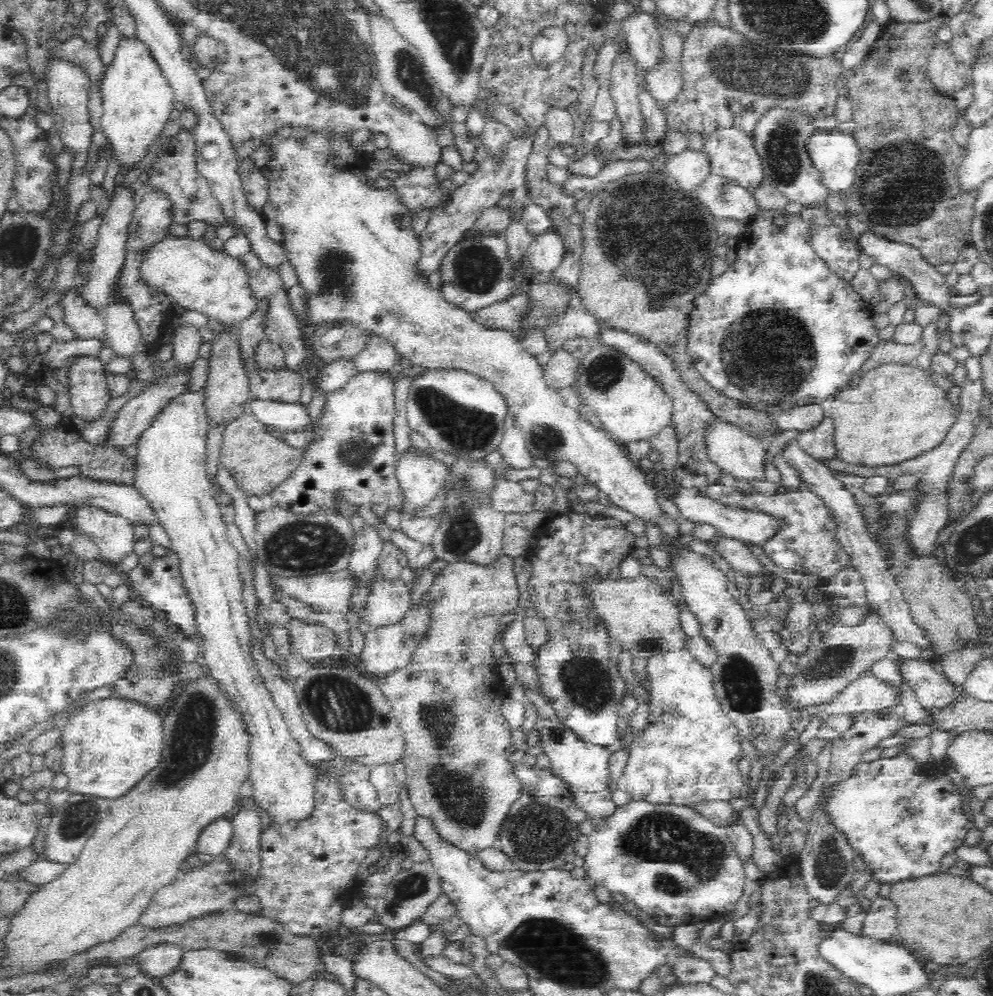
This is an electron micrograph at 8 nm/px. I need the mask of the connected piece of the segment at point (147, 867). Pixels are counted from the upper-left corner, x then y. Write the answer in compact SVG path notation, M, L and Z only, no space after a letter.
M212 674L207 676L199 676L195 679L179 681L168 700L168 708L164 712L164 720L162 720L162 728L164 730L164 756L162 762L158 764L158 768L154 768L142 782L136 784L134 790L130 790L126 796L111 801L109 812L97 824L93 830L91 837L87 839L86 845L83 847L82 853L75 863L68 865L64 874L57 880L46 884L41 890L32 896L24 909L11 921L9 926L9 934L6 937L6 953L2 960L4 976L16 976L18 974L39 972L41 966L46 961L54 959L70 958L74 954L78 954L86 950L89 946L104 942L105 940L114 938L124 929L139 923L141 915L150 907L153 897L166 886L171 886L181 876L180 867L186 858L196 856L198 842L201 832L212 822L220 818L225 818L230 810L234 810L239 806L239 790L241 784L248 780L250 766L250 732L249 727L245 724L245 715L242 714L240 702L234 694L230 694L230 690L226 686L222 686L220 679Z

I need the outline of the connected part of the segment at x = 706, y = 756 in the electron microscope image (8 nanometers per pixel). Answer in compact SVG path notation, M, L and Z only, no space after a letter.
M688 649L676 652L668 652L664 655L659 655L648 660L648 675L650 675L650 704L649 704L649 716L646 730L634 735L634 740L629 746L630 756L627 760L626 766L622 771L622 774L617 778L615 782L615 788L622 790L622 792L628 792L631 794L632 801L646 801L652 804L663 805L676 805L687 806L688 803L698 802L704 799L711 799L712 801L728 801L732 798L740 798L744 796L745 786L743 784L743 778L737 767L736 759L738 755L742 753L740 742L740 735L737 731L736 725L732 722L728 715L721 709L720 703L716 698L713 691L714 675L712 669L706 669L695 660L695 657L689 652Z

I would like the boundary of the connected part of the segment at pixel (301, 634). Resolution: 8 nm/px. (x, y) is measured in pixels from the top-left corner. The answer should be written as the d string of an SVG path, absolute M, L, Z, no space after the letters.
M290 619L288 624L289 638L293 638L294 650L302 653L304 661L318 661L338 655L334 631L321 624L303 626L297 619Z

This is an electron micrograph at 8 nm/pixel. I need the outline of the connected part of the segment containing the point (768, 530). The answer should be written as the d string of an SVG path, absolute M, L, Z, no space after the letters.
M674 487L672 489L676 489L676 494L674 494L673 498L681 517L688 519L690 522L710 524L716 528L717 535L726 535L728 538L739 540L748 544L748 546L752 546L752 548L756 548L756 550L764 550L764 544L768 540L772 540L774 536L782 532L782 528L790 525L786 516L777 516L770 512L767 514L764 510L726 507L720 502L706 500L703 496L699 496L699 489L696 488L687 490Z

